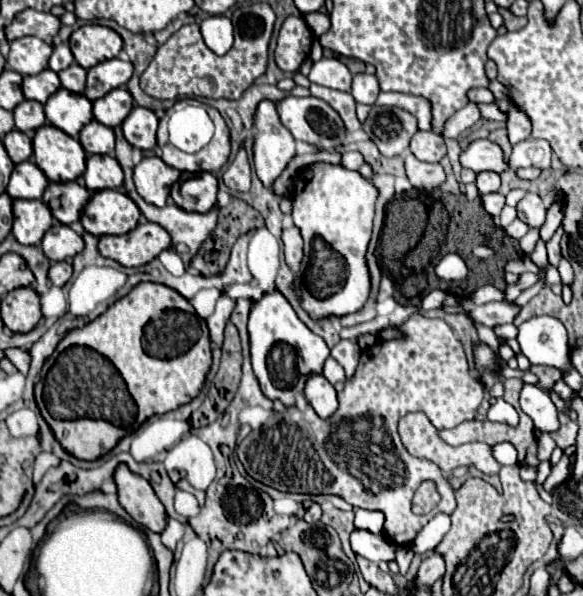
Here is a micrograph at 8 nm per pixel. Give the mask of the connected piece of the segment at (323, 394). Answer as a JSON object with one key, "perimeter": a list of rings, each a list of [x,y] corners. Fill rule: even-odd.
{"perimeter":[[[315,374],[307,378],[305,396],[321,418],[329,418],[337,410],[337,392],[323,374]]]}

